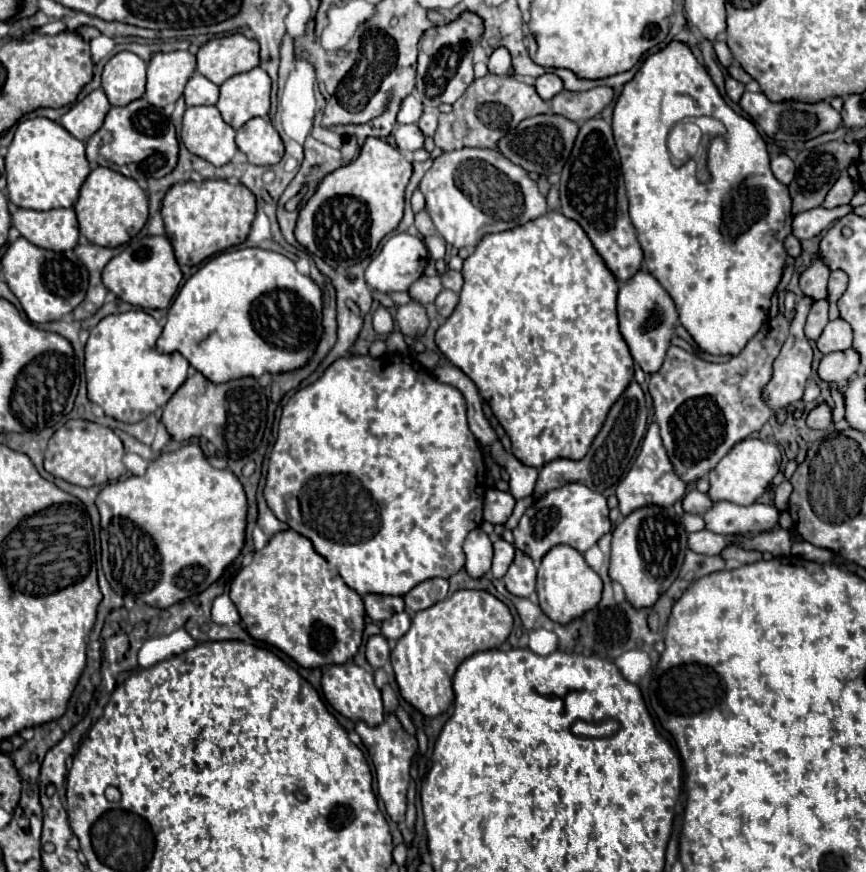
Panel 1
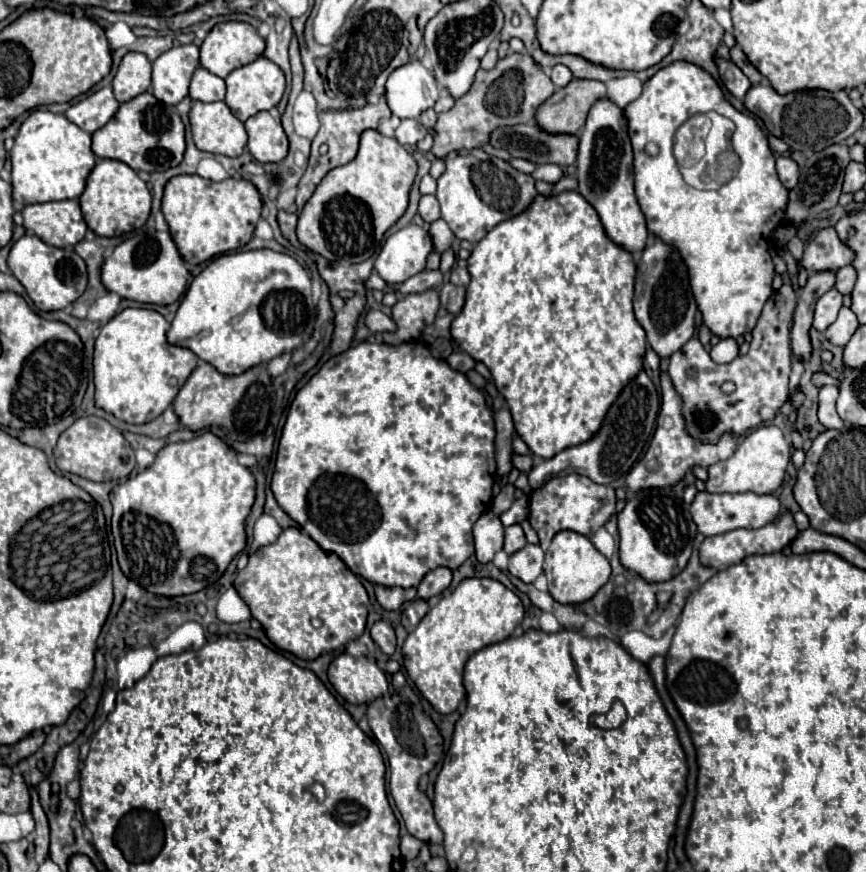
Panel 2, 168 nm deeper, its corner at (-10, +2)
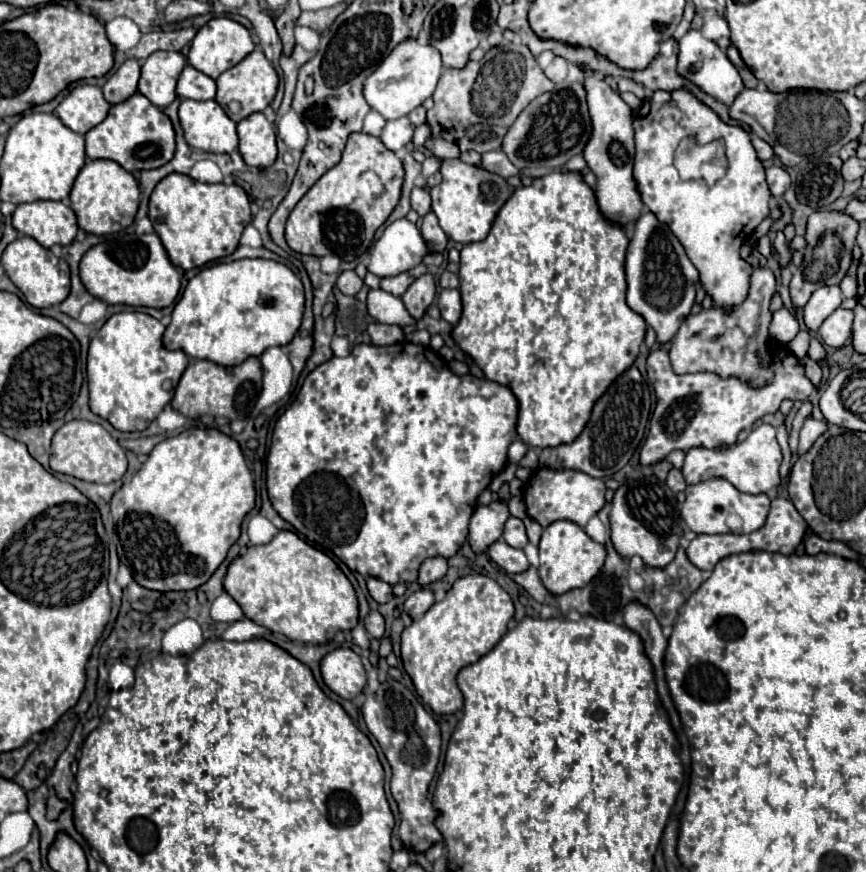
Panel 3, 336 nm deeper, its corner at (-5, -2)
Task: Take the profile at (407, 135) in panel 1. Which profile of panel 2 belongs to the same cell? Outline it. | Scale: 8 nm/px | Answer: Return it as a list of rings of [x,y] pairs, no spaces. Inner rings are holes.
[[[413,118],[401,120],[401,124],[395,128],[395,140],[403,146],[415,146],[425,134],[427,128],[423,128],[423,124],[419,124],[419,120]]]

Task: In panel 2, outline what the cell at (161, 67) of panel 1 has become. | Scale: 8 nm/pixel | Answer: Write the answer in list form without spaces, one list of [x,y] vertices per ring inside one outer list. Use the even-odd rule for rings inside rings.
[[[195,44],[175,46],[153,62],[151,92],[165,104],[179,104],[189,90],[193,72],[199,68],[199,48]]]

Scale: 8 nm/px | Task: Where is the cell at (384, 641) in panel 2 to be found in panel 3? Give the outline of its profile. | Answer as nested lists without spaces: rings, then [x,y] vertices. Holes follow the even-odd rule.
[[[370,612],[368,618],[366,618],[366,630],[372,638],[380,640],[384,638],[384,632],[386,632],[386,626],[384,626],[384,618],[380,616],[380,612]]]

